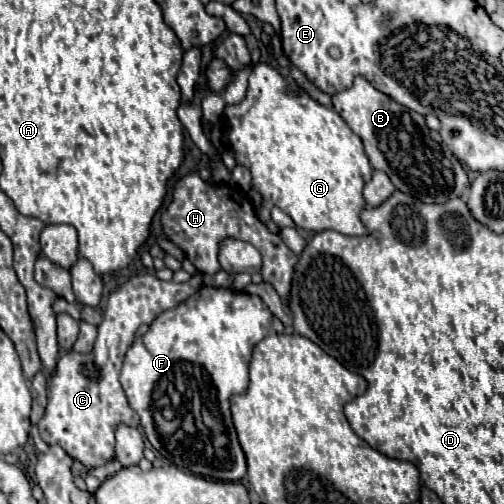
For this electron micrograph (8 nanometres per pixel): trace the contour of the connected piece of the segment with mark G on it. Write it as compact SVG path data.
M258 62L248 78L246 98L240 104L228 104L224 116L228 120L228 142L236 164L250 170L252 190L260 192L264 202L278 206L298 228L308 232L336 230L346 236L364 234L364 224L360 222L360 210L366 206L362 186L364 180L372 176L372 166L364 154L362 140L334 108L318 104L304 88L300 88L290 76L282 76L272 64Z

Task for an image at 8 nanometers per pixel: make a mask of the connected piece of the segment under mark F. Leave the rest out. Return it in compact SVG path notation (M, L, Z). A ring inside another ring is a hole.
M202 286L176 308L162 312L150 324L148 332L134 340L124 358L120 384L130 406L138 412L144 434L154 450L176 466L204 478L240 480L246 474L246 458L230 418L230 396L244 392L248 386L248 360L252 348L268 334L270 322L272 312L258 296L230 288Z

